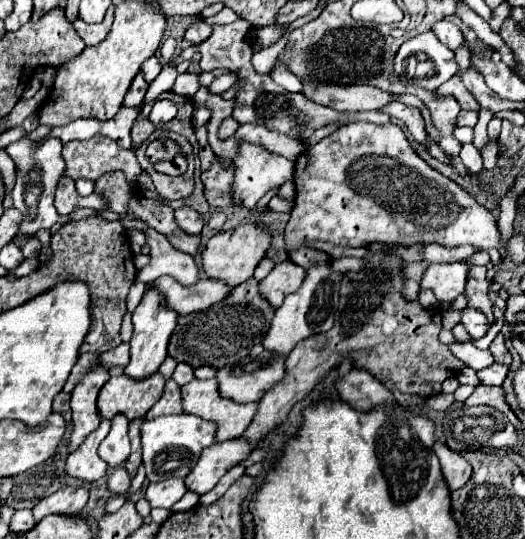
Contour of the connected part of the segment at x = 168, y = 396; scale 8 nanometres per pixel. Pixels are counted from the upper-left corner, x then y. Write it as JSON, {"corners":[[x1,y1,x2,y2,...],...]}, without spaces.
{"corners":[[168,380,162,392,162,398,148,410,146,420,154,420,164,414,180,414,182,412,182,398,180,398,180,388,176,386,174,380]]}

